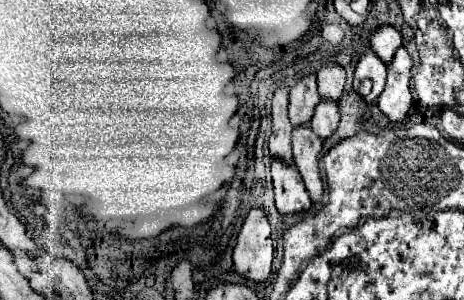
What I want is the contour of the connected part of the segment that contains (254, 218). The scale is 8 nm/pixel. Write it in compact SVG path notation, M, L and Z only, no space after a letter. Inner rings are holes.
M253 208L243 222L233 250L235 272L247 280L265 282L271 272L271 260L273 246L267 214L261 208Z

